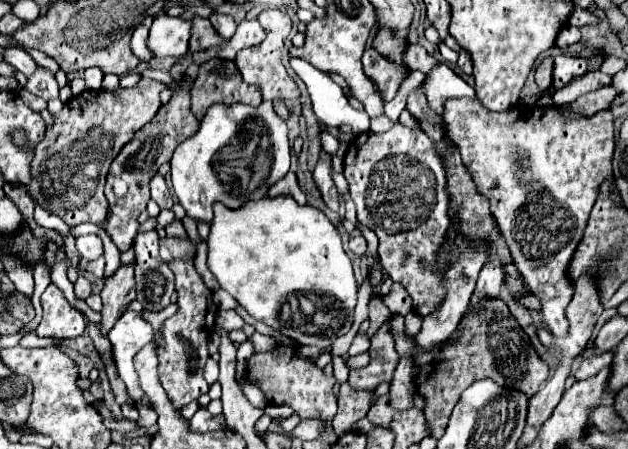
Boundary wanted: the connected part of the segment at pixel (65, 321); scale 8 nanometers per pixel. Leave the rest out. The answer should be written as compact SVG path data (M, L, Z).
M49 285L41 295L43 319L37 327L41 337L77 337L85 329L83 313L77 311L61 293L57 285Z

